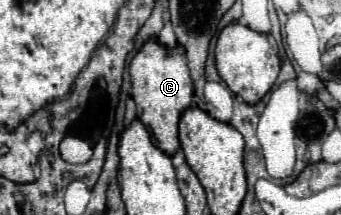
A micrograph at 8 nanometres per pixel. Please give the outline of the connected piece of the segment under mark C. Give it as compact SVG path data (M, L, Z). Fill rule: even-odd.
M148 39L142 49L134 55L130 63L132 77L132 97L136 101L136 117L152 129L158 147L174 155L180 149L178 139L178 121L186 107L192 103L192 79L188 75L188 59L184 55L184 47L164 47L158 39Z

